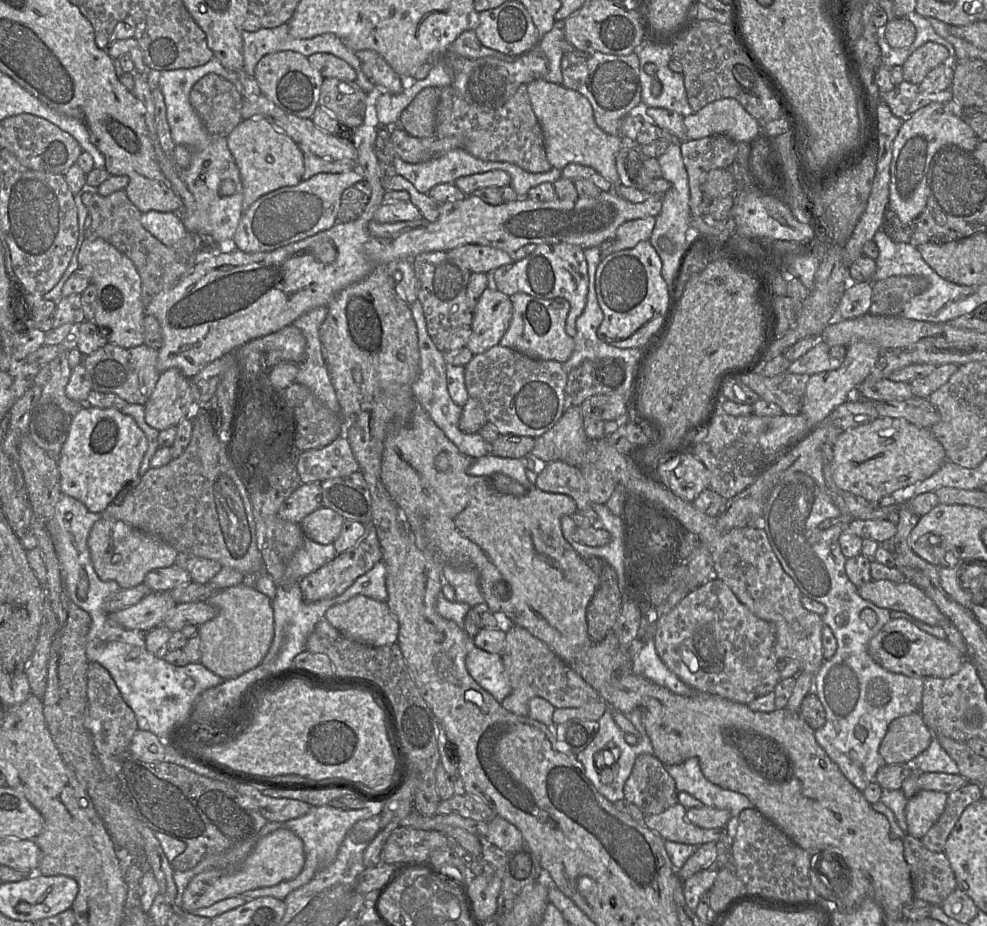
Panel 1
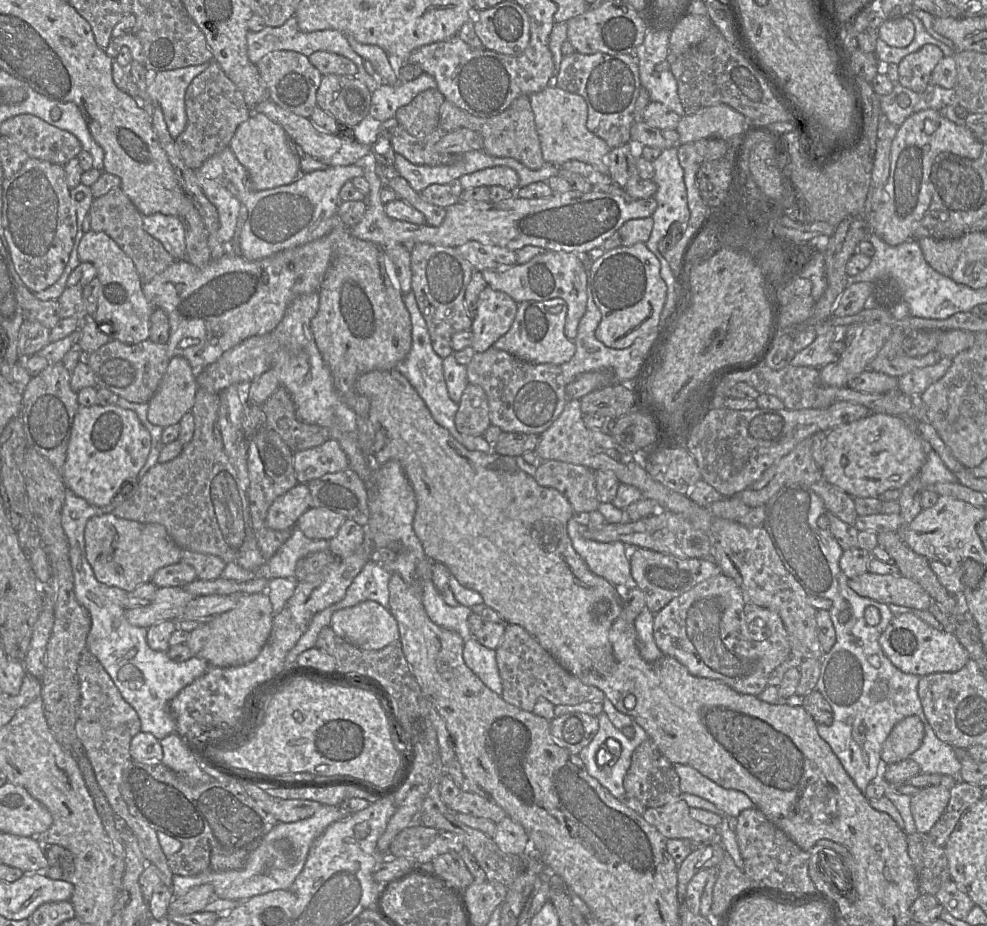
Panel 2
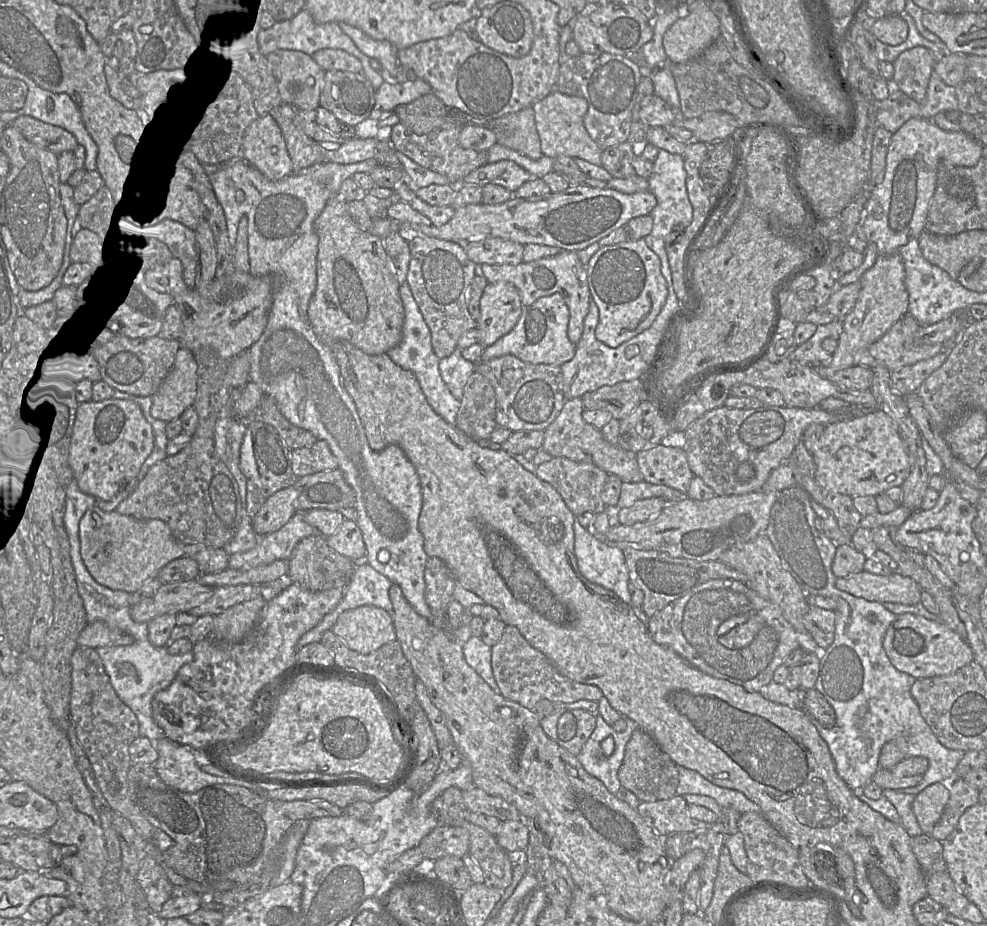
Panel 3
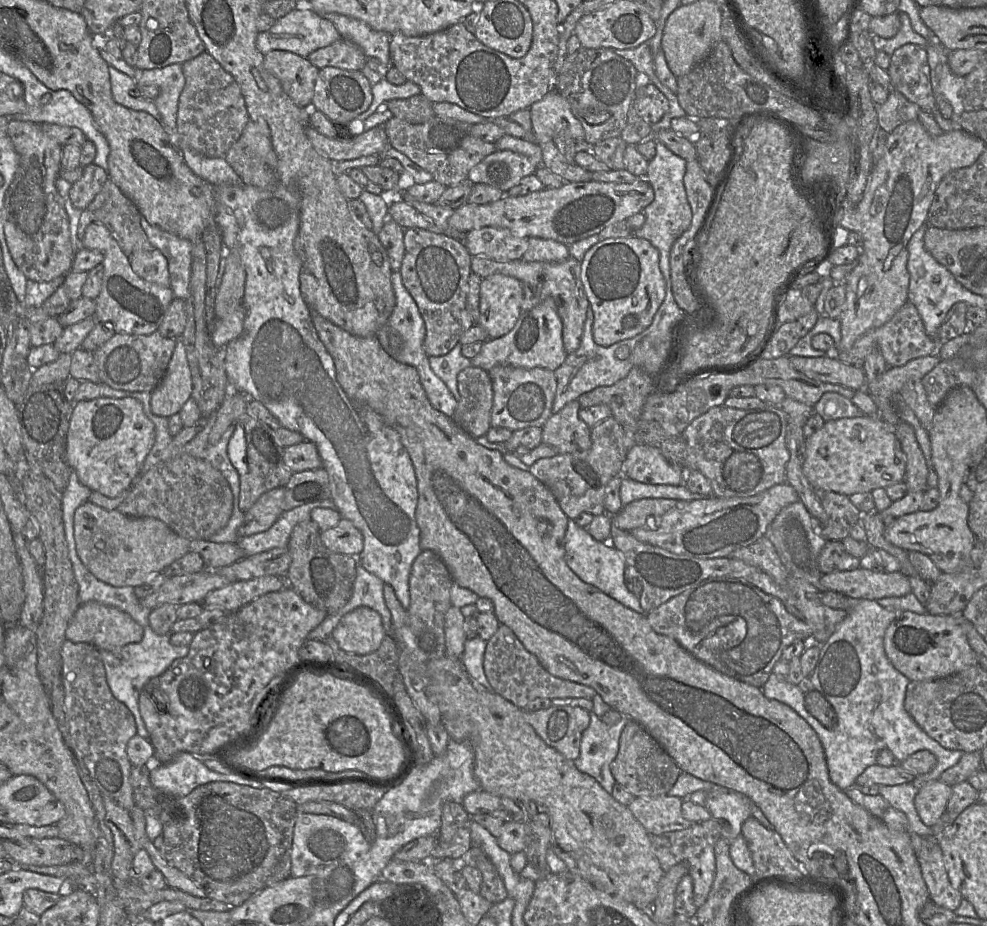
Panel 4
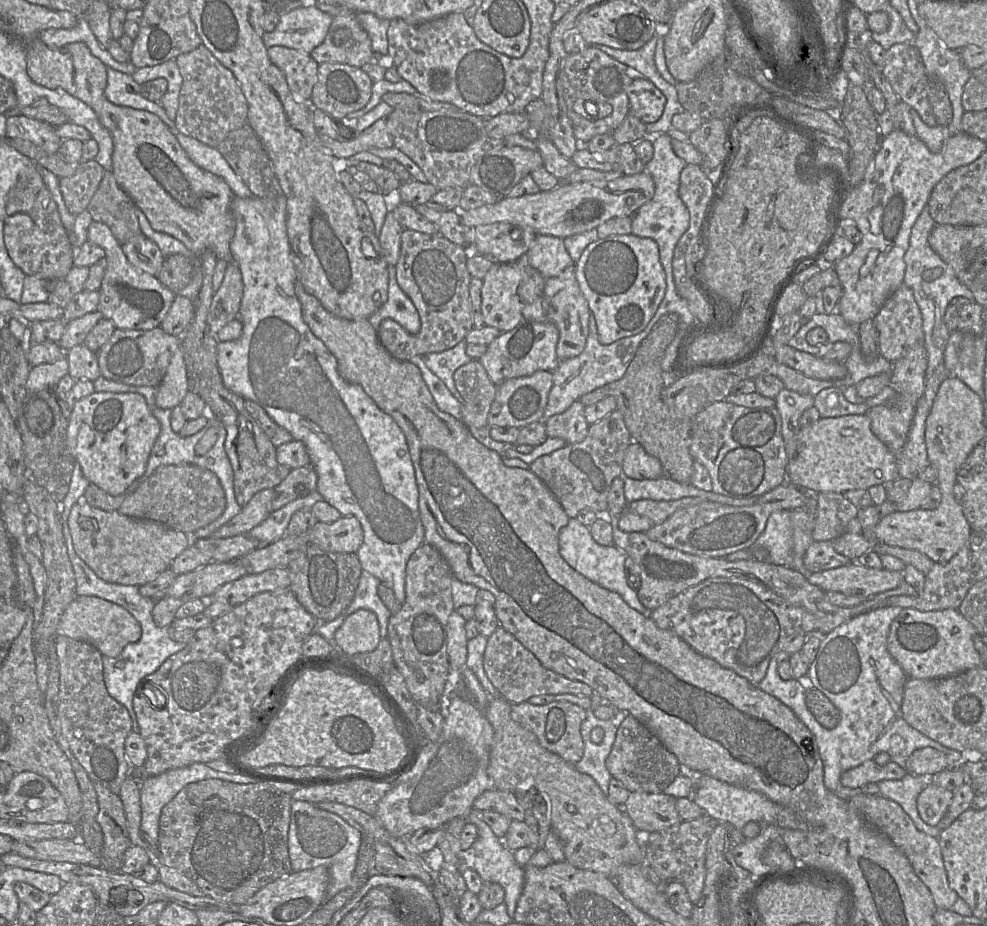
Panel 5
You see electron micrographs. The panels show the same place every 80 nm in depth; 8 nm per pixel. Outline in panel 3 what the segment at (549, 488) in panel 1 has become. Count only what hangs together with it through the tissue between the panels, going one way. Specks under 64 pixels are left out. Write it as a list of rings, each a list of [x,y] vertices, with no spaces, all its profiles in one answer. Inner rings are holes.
[[[553,457],[550,461],[537,466],[535,475],[558,492],[574,516],[578,517],[585,512],[591,512],[593,515],[604,512],[605,505],[601,493],[608,473],[595,465],[575,462],[562,457]]]

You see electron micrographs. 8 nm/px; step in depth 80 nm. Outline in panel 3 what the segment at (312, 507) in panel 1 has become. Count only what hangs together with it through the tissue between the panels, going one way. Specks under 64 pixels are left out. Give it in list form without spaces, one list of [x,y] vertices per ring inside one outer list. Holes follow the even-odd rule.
[[[294,486],[281,489],[270,496],[253,519],[257,535],[267,535],[282,528],[297,512],[298,491]]]

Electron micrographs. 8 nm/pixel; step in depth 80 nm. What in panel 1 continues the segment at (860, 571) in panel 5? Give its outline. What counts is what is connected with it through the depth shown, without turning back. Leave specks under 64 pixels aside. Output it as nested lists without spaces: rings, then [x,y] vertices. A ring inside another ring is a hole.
[[[871,580],[859,587],[858,593],[877,607],[908,613],[930,626],[942,627],[946,618],[929,596],[909,581]]]

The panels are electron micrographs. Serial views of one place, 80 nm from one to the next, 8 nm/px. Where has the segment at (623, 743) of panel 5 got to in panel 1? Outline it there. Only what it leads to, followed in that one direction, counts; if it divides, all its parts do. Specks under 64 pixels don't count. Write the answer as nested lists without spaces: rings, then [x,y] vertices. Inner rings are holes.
[[[641,754],[634,763],[631,774],[624,785],[624,798],[636,805],[644,815],[664,812],[678,802],[675,781],[666,766],[654,754]]]

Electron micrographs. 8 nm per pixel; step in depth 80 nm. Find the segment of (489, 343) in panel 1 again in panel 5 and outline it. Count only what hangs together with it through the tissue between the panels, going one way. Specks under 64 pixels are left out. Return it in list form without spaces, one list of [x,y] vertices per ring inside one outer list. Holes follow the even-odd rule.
[[[524,259],[509,263],[494,262],[482,280],[481,313],[485,326],[494,327],[501,333],[514,329],[523,319],[522,311],[543,293],[545,279],[541,273],[531,267]]]

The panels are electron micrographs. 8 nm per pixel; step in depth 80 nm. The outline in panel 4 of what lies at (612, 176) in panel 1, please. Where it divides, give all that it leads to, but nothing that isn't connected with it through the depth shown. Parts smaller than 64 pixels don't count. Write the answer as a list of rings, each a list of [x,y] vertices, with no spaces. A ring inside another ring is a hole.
[[[556,89],[533,103],[529,111],[537,143],[553,141],[554,137],[572,137],[581,148],[589,149],[580,121],[573,114],[570,103]]]

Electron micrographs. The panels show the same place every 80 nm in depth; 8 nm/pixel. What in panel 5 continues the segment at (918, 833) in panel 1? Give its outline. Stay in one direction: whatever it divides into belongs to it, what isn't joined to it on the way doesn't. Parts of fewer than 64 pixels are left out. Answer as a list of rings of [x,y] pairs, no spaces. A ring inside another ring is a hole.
[[[928,783],[917,798],[917,809],[921,819],[930,826],[937,826],[952,798],[953,792]]]

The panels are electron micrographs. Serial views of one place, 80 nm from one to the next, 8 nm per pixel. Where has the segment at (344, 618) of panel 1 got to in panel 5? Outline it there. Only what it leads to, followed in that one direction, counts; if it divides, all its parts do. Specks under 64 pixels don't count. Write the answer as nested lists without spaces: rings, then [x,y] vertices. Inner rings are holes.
[[[366,609],[357,610],[345,619],[334,638],[347,655],[375,650],[382,639],[376,614]]]

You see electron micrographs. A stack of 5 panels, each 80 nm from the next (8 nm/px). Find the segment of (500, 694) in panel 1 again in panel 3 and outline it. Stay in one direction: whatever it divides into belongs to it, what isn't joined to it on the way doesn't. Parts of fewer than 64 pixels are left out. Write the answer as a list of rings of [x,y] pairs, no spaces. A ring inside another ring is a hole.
[[[472,636],[463,645],[463,655],[467,664],[477,672],[496,694],[500,694],[492,670],[492,647],[484,643],[480,637]]]

